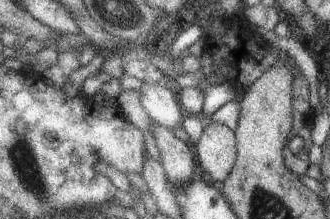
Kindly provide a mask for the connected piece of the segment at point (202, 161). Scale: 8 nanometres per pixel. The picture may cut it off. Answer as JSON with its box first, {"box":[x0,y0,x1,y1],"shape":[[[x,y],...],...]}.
{"box":[193,119,237,185],"shape":[[[205,119],[200,140],[193,147],[196,163],[207,179],[220,185],[227,179],[237,159],[235,131]]]}

